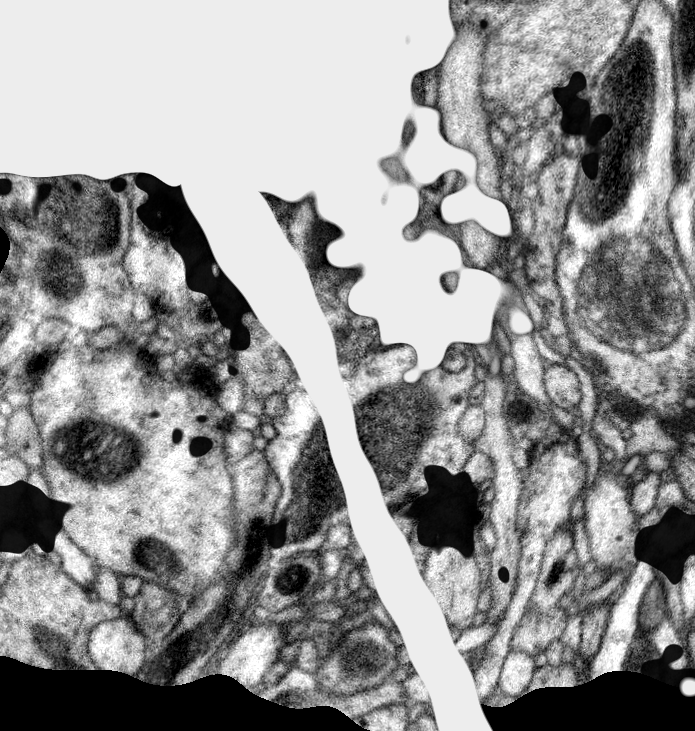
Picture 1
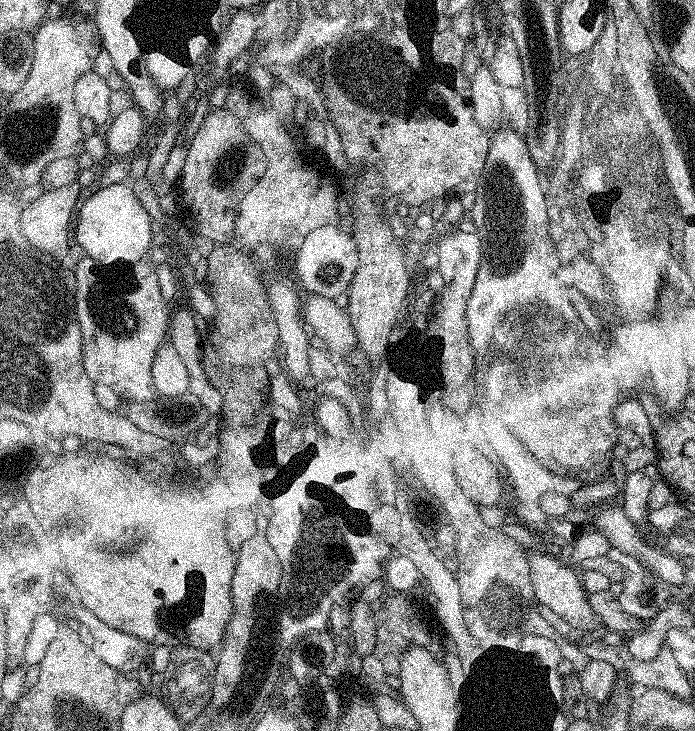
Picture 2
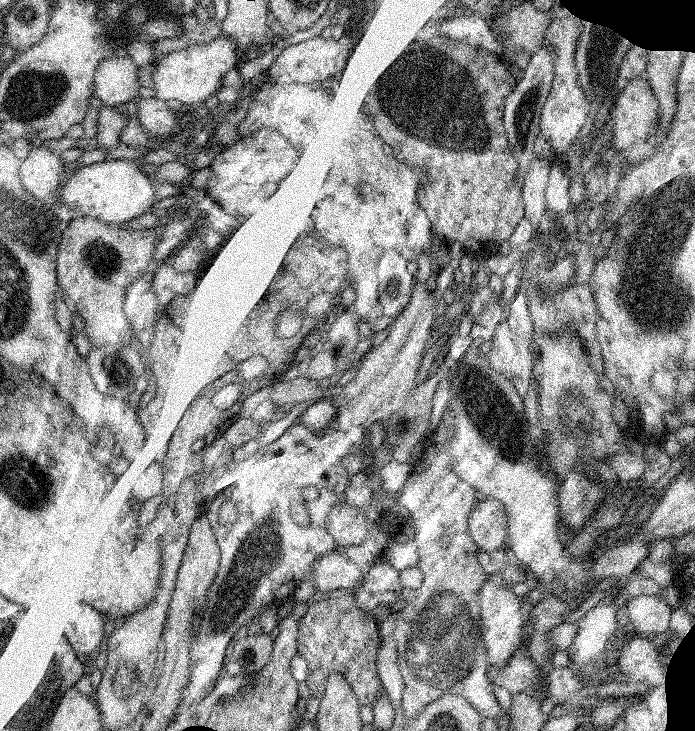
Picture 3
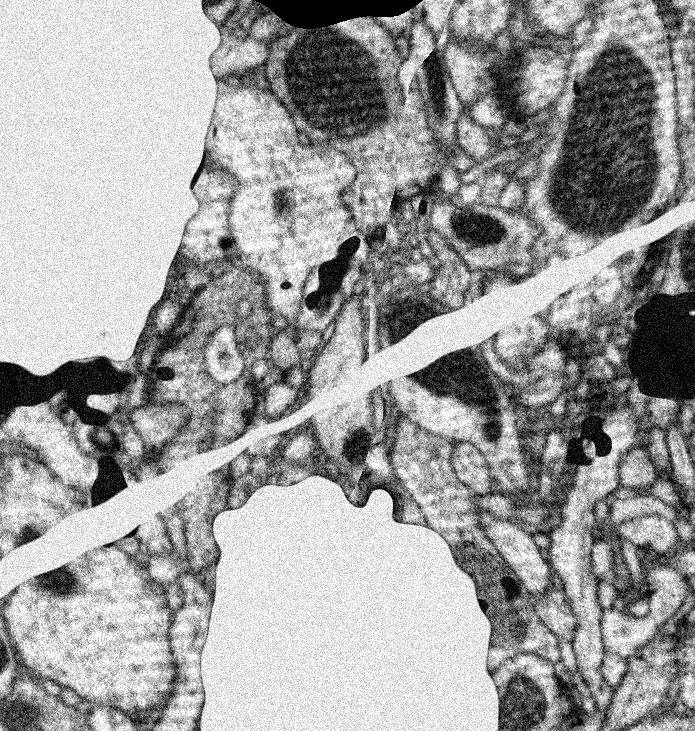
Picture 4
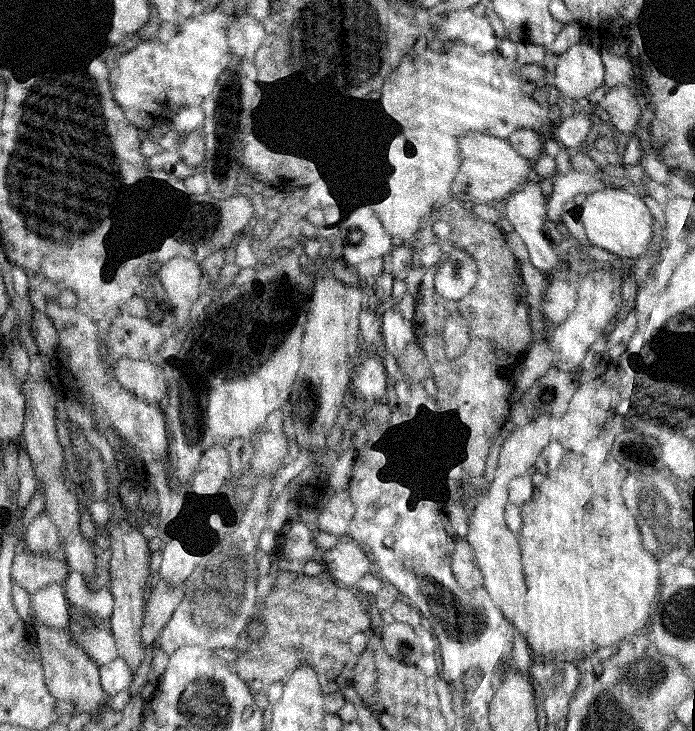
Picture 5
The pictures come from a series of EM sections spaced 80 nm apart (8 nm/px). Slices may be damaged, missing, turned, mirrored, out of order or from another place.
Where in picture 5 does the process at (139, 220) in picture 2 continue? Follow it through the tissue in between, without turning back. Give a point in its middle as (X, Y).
(616, 221)

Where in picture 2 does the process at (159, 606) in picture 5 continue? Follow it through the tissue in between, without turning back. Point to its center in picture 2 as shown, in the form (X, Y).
(605, 605)

